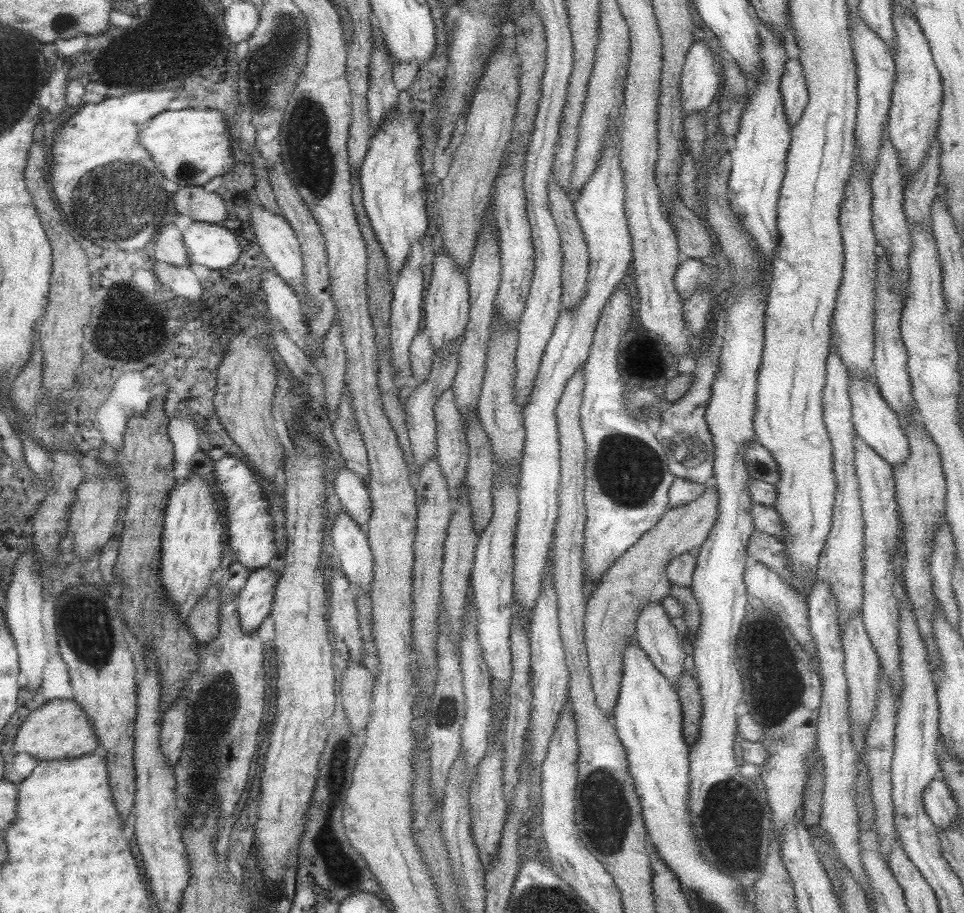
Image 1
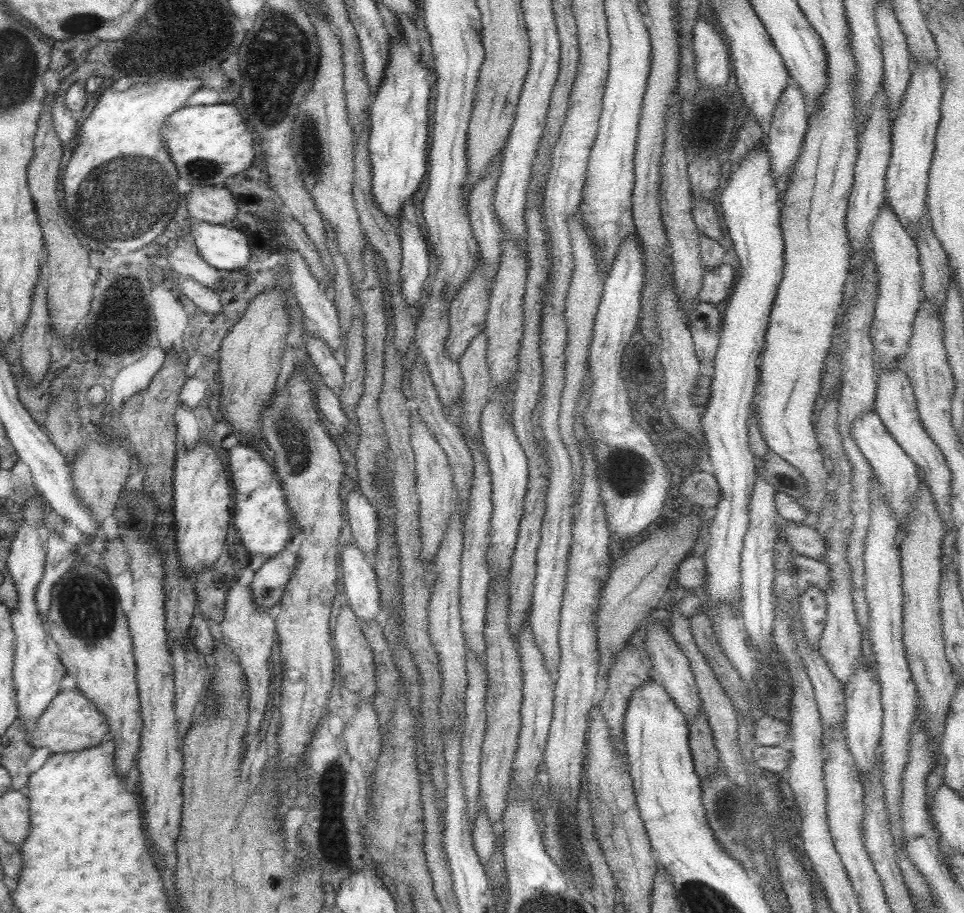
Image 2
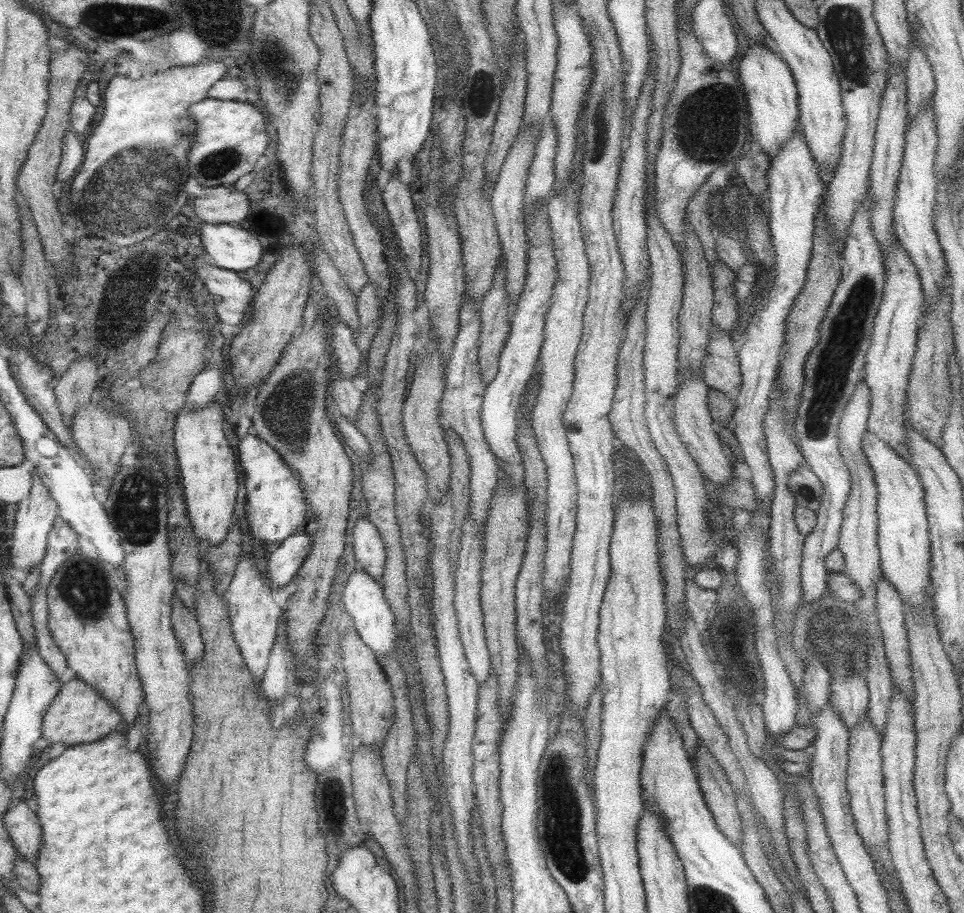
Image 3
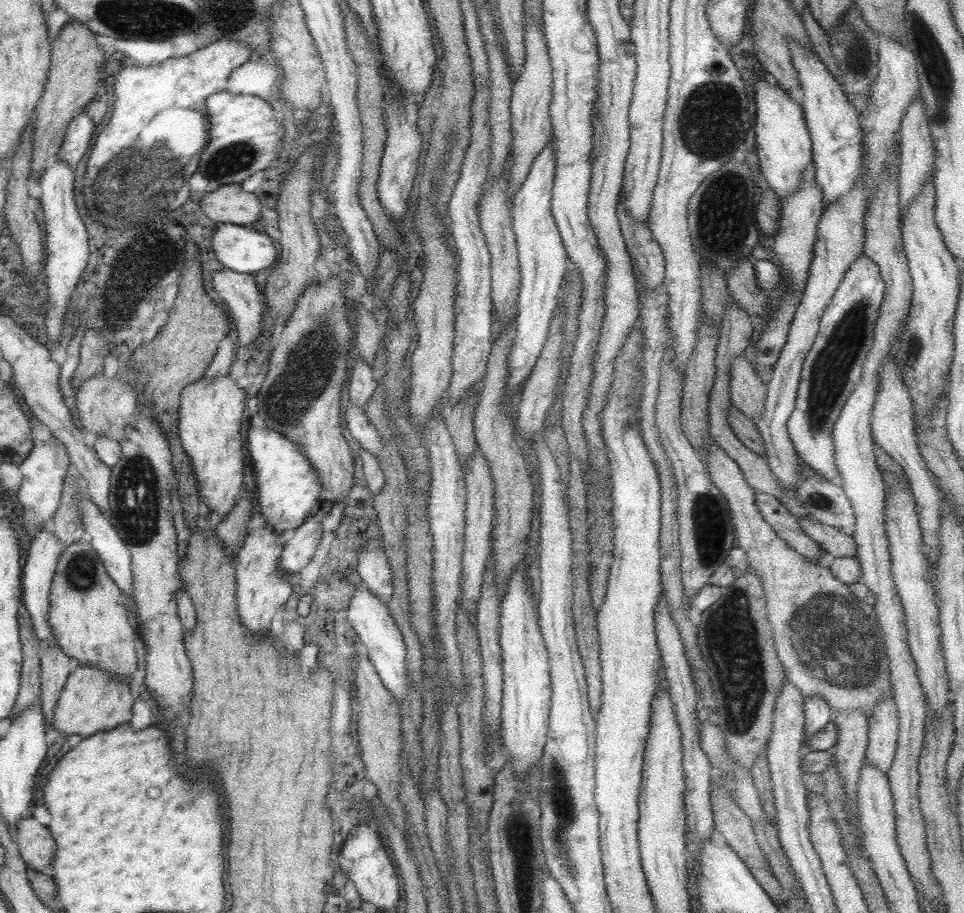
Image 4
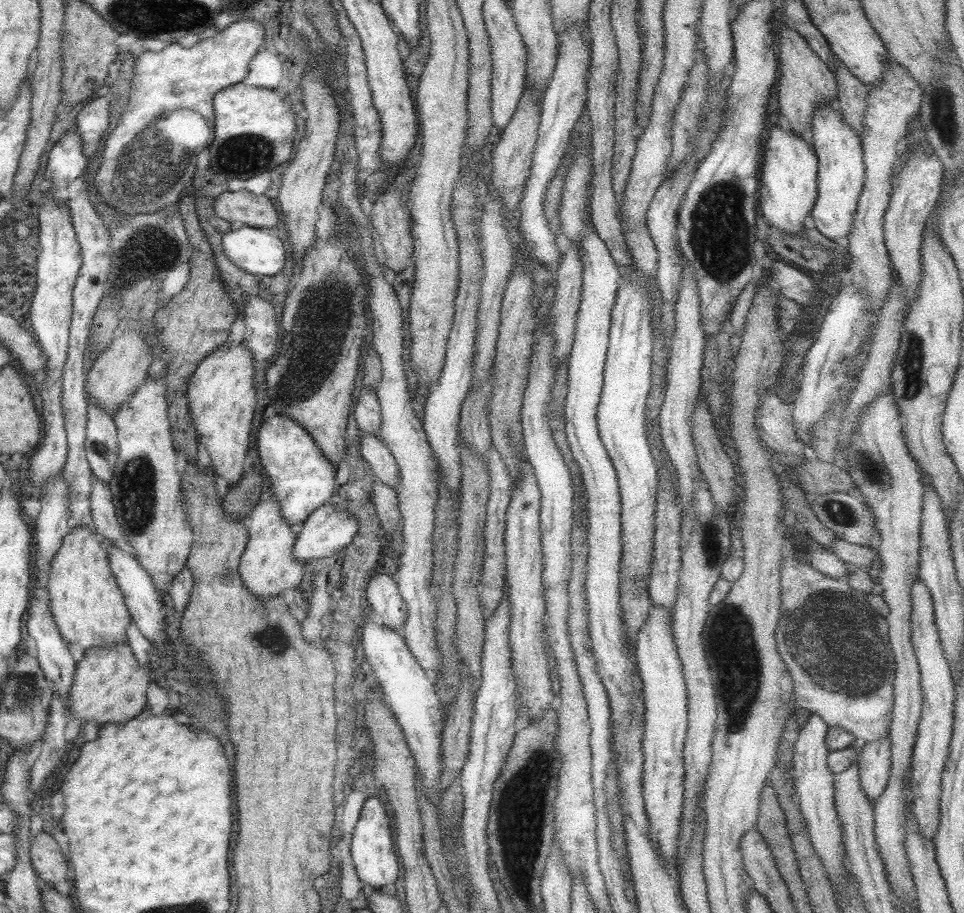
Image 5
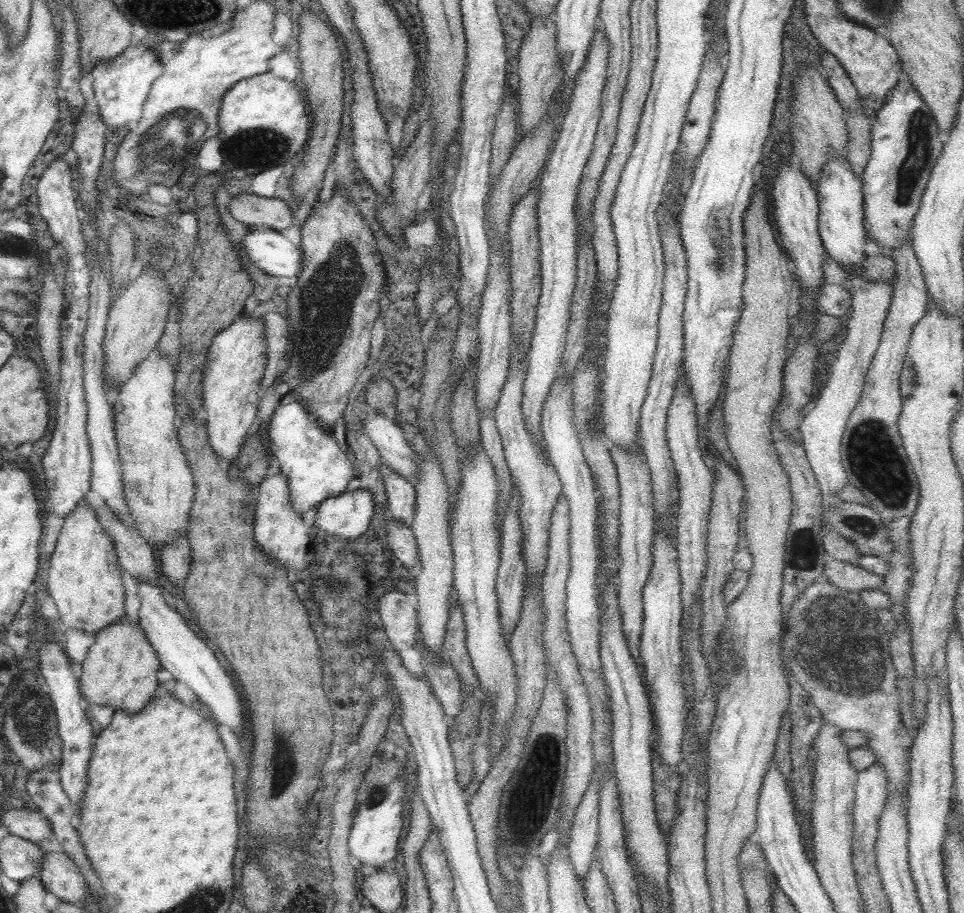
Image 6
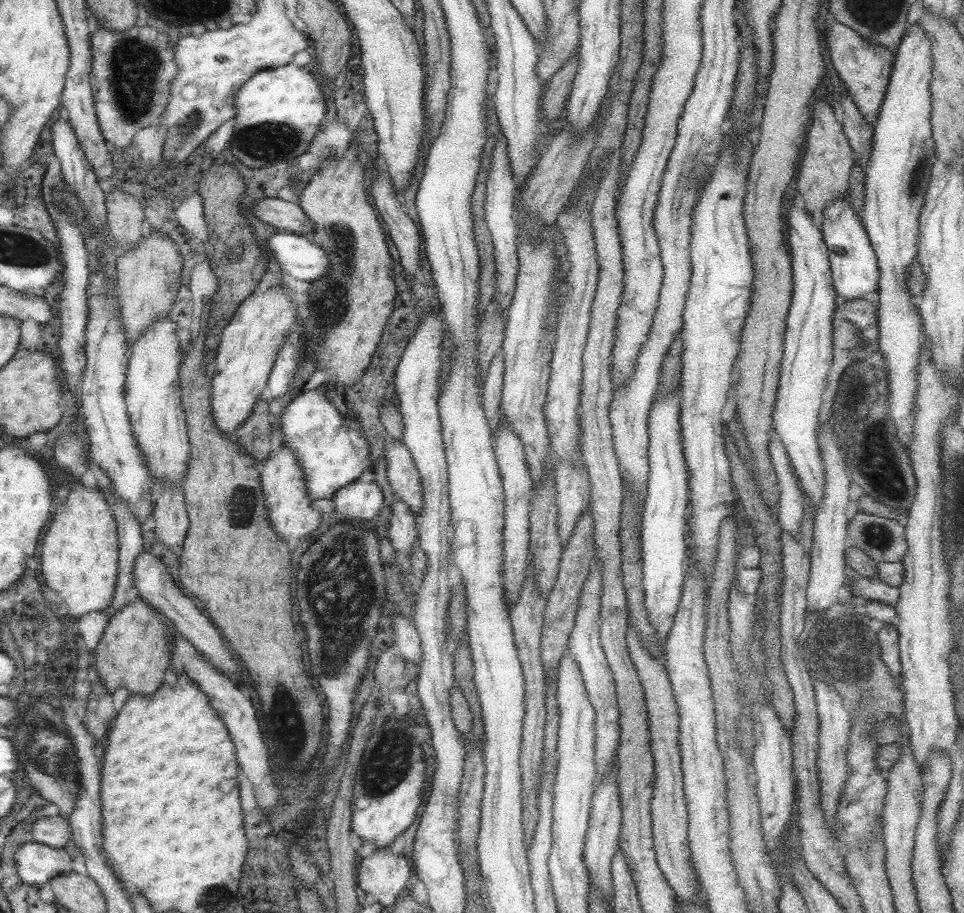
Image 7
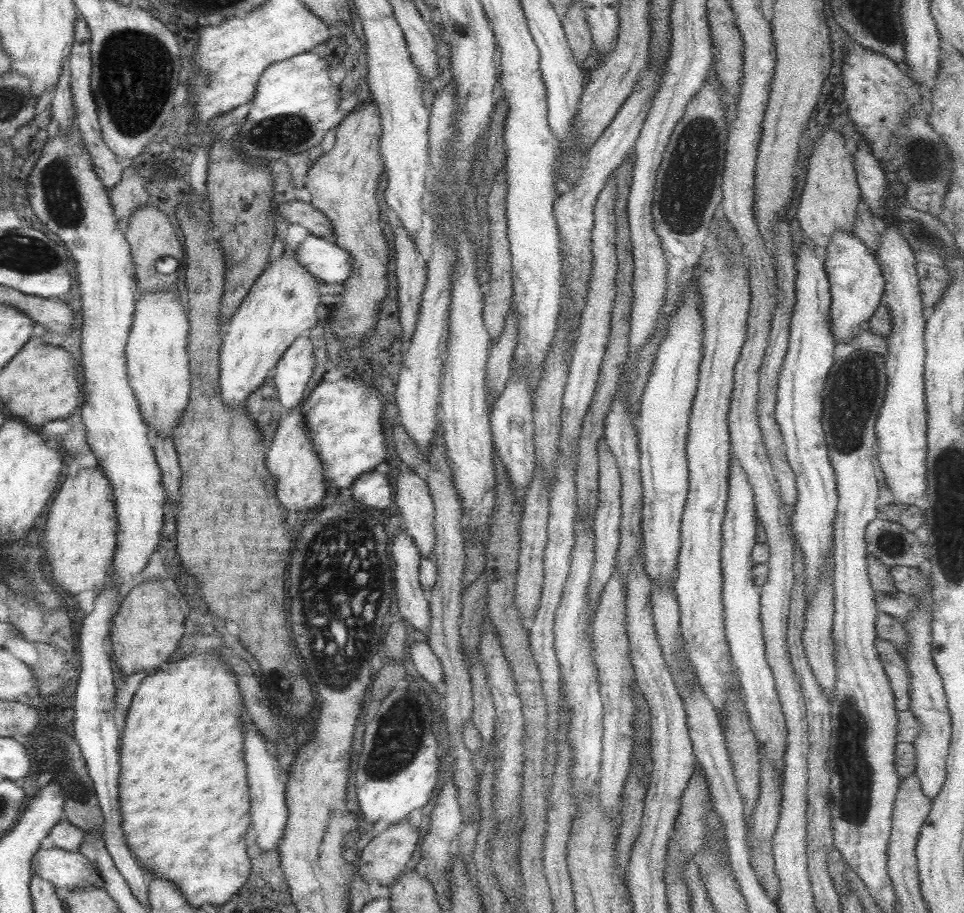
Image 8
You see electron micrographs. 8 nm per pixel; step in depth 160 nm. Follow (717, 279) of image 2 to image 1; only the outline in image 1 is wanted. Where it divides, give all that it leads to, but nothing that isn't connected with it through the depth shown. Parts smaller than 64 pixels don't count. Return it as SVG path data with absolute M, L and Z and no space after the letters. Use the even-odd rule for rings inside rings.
M682 257L673 273L675 292L681 299L686 299L694 291L697 283L706 284L710 290L709 282L715 279L713 273L716 272L716 268L707 267L697 259Z

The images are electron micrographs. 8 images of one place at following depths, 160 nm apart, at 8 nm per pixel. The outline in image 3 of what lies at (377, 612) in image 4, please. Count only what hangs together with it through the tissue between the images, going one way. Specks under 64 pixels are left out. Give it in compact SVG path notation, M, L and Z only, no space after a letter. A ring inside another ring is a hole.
M355 568L348 574L341 596L343 611L345 611L363 644L370 648L378 662L389 652L394 650L393 615L389 605L384 600L380 584L363 569Z

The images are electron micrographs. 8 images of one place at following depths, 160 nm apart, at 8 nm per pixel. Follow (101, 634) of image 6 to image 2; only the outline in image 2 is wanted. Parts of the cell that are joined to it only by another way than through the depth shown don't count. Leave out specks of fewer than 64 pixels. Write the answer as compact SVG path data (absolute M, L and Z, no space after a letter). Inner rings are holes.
M76 687L73 690L59 690L33 724L34 730L29 736L29 745L33 749L47 748L52 754L91 748L99 745L108 737L104 718Z

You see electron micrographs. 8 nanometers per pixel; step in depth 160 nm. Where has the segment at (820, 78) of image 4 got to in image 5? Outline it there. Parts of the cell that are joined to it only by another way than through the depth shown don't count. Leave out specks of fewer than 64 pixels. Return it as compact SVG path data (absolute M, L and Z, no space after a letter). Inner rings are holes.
M817 105L811 118L810 144L818 163L816 197L811 207L815 229L825 238L844 244L864 179L862 146L856 132L843 124L835 105Z

